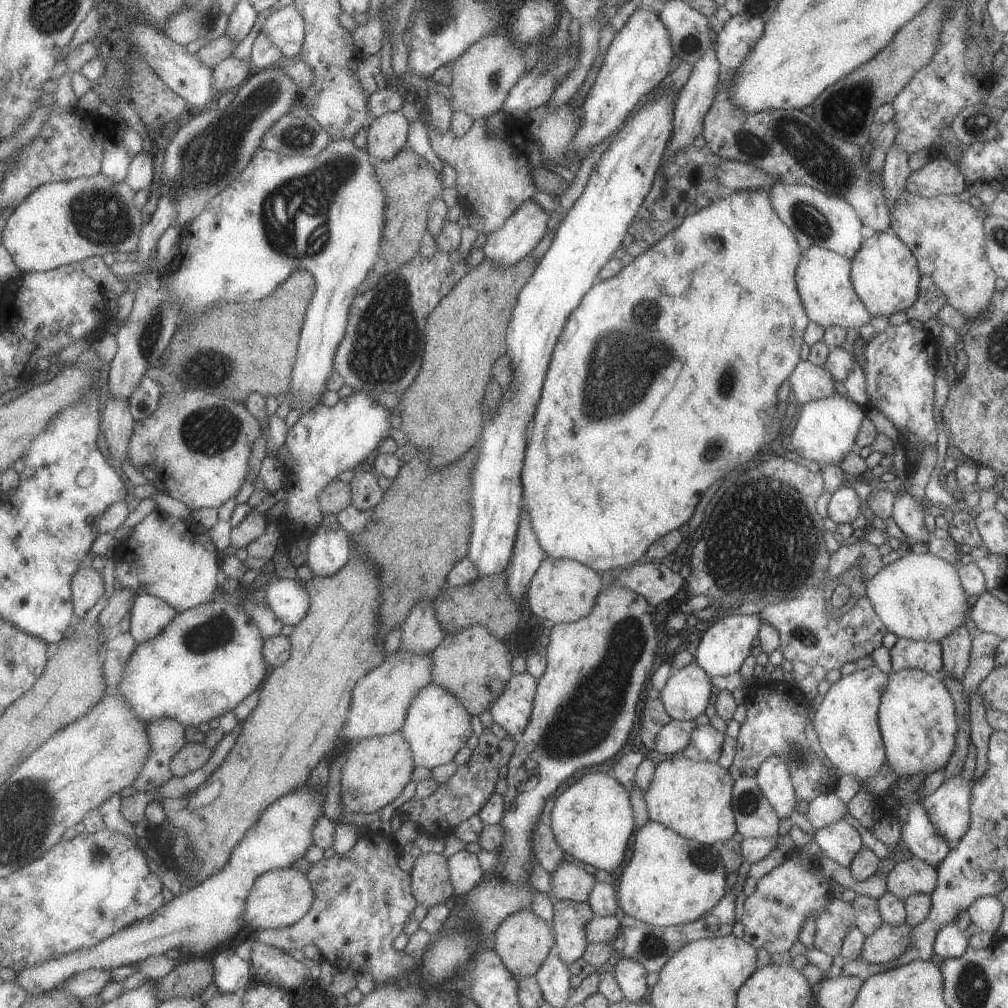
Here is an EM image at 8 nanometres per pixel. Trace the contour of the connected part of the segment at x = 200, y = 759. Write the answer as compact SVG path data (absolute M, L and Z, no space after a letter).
M188 743L173 760L175 776L185 777L202 770L212 758L215 749L210 748L206 743Z

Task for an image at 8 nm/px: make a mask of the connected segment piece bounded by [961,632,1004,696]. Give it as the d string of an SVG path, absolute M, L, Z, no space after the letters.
M984 632L978 634L971 642L970 666L961 682L966 696L972 696L980 683L991 674L995 667L996 648L1004 642L1004 639L994 633Z

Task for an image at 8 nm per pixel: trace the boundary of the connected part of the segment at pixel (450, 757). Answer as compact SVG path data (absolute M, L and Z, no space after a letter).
M436 683L422 690L412 704L403 730L408 742L412 744L418 767L433 769L454 762L458 752L468 746L468 740L474 734L472 716L474 714L468 710L468 706L464 706L464 702L452 690Z

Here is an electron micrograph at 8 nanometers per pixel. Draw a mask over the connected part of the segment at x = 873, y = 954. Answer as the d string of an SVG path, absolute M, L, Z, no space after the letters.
M908 922L882 923L882 926L874 934L866 936L860 958L870 964L886 964L898 960L910 946L912 930L914 927L910 926Z

